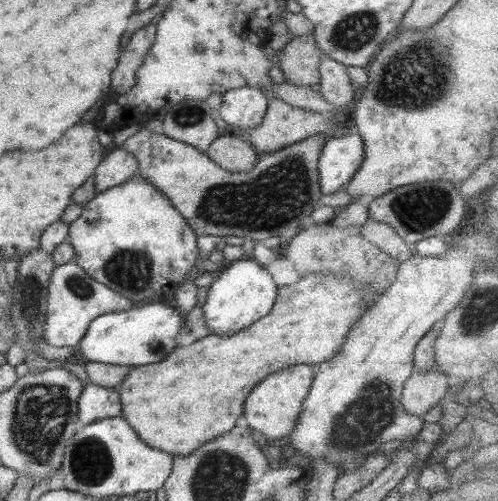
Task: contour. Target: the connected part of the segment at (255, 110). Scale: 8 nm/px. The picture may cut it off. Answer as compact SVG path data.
M258 87L230 89L222 96L219 113L224 122L236 126L237 131L250 131L264 120L269 100Z

